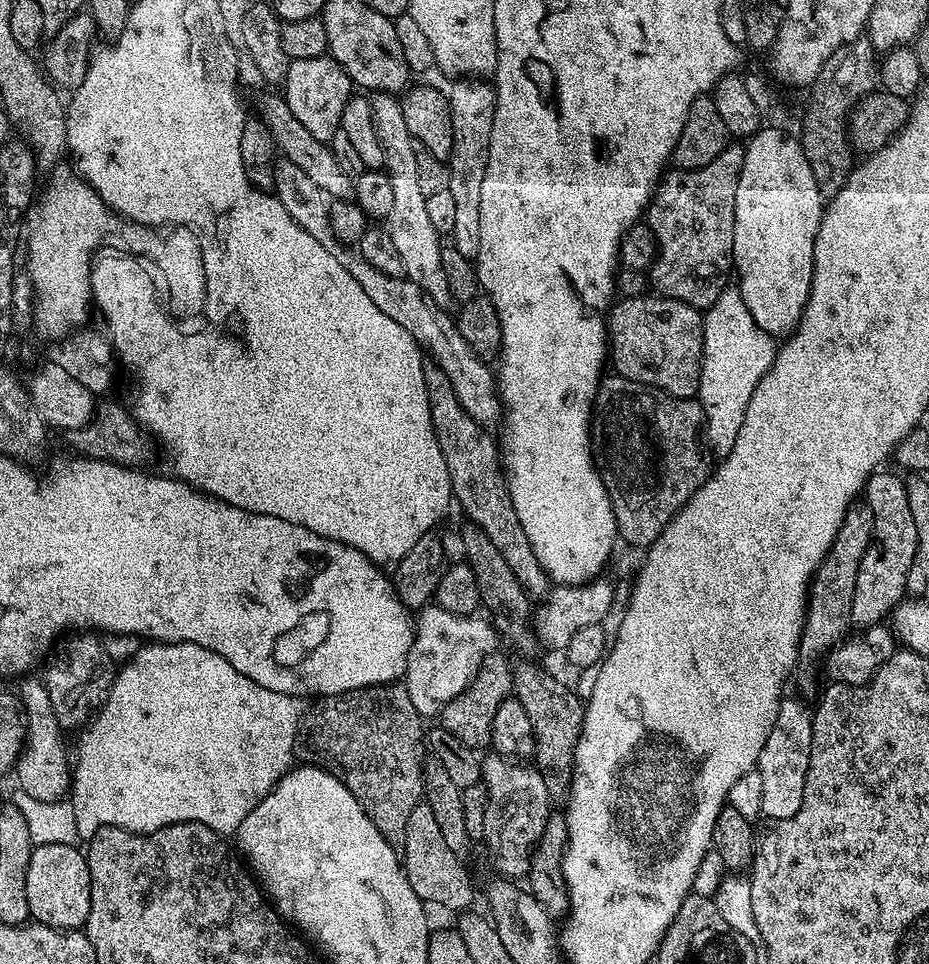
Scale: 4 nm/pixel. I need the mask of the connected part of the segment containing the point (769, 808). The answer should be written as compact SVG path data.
M781 699L778 718L774 718L770 738L766 738L758 761L758 771L762 774L762 813L768 820L785 820L798 814L802 790L806 786L806 770L810 766L812 712L803 699L788 699Z

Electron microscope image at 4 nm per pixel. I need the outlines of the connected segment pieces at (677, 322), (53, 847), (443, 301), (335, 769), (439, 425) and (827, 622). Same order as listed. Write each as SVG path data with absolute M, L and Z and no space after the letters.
M659 294L626 296L611 305L606 319L615 375L652 384L669 396L692 398L699 393L704 333L701 309Z
M37 844L30 854L30 870L26 870L26 898L30 902L30 917L37 924L45 924L51 928L63 928L65 930L83 929L84 923L88 921L90 914L90 870L88 869L88 858L83 851L79 852L76 844Z
M377 92L371 97L371 102L374 130L378 130L378 142L382 142L383 171L388 173L390 187L394 189L394 206L390 206L390 214L386 217L386 231L390 234L398 255L402 257L404 276L426 290L437 308L447 309L447 304L451 305L453 299L450 286L446 286L446 274L442 271L442 236L430 223L426 196L422 194L422 186L418 186L417 145L410 130L406 130L406 118L402 118L400 100L393 93Z
M403 683L376 684L373 688L359 688L337 696L322 696L316 704L307 709L300 718L300 729L296 735L297 761L308 766L325 768L356 795L362 810L378 826L380 833L393 846L403 845L406 838L406 822L414 806L422 803L424 794L424 765L422 757L426 752L426 724L414 710L408 691Z
M425 367L424 377L430 402L430 418L438 446L442 450L442 458L446 458L446 470L450 470L455 503L460 503L461 510L472 519L469 521L480 528L482 534L490 538L490 542L494 542L498 554L506 558L510 570L514 570L518 582L526 589L529 597L543 597L549 591L550 581L538 558L534 558L534 550L530 550L530 538L526 538L526 530L522 530L518 514L514 514L514 502L510 502L508 480L504 476L497 441L491 440L484 433L487 431L482 425L468 417L462 402L458 402L458 394L454 394L454 386L450 386L450 378L446 378L440 368Z
M863 502L853 503L824 561L816 566L812 582L808 585L804 629L800 635L800 655L798 660L801 665L805 664L804 669L802 669L803 667L799 669L799 672L801 671L801 693L799 692L801 697L809 698L808 696L813 695L812 697L815 697L817 695L815 664L819 660L821 663L825 653L835 648L841 640L849 635L852 613L856 604L854 590L858 582L858 566L862 566L862 558L872 541L873 530L874 514L870 514L870 506Z

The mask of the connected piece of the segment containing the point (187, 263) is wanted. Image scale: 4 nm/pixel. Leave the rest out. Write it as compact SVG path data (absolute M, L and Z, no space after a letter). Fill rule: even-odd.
M132 224L129 229L132 230L131 251L140 258L148 256L147 263L156 264L157 270L164 275L164 284L168 287L168 300L172 303L171 315L176 318L199 317L204 310L204 299L208 296L208 277L202 262L202 250L198 246L198 238L183 226L173 227L168 230L172 232L166 233L165 236L152 232L156 230L147 224Z

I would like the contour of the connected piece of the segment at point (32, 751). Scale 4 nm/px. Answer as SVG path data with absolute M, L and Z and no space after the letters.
M43 679L22 681L20 688L18 687L18 695L26 721L24 748L14 769L14 777L16 776L17 782L20 783L19 791L42 802L67 797L72 787L73 765L70 763L70 752L68 756L68 748L64 745L65 733L54 714L54 706L50 706L50 694Z

